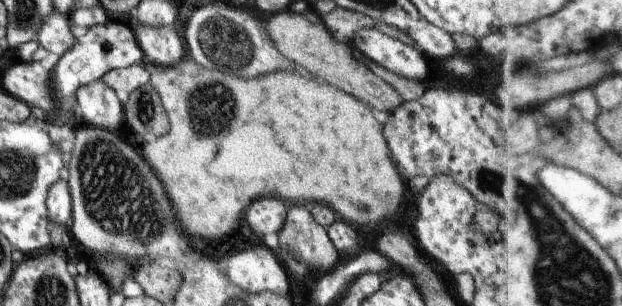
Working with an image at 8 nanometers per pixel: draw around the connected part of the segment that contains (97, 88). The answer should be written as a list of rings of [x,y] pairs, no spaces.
[[[102,79],[79,86],[76,96],[77,116],[83,125],[116,132],[125,123],[118,95]]]

